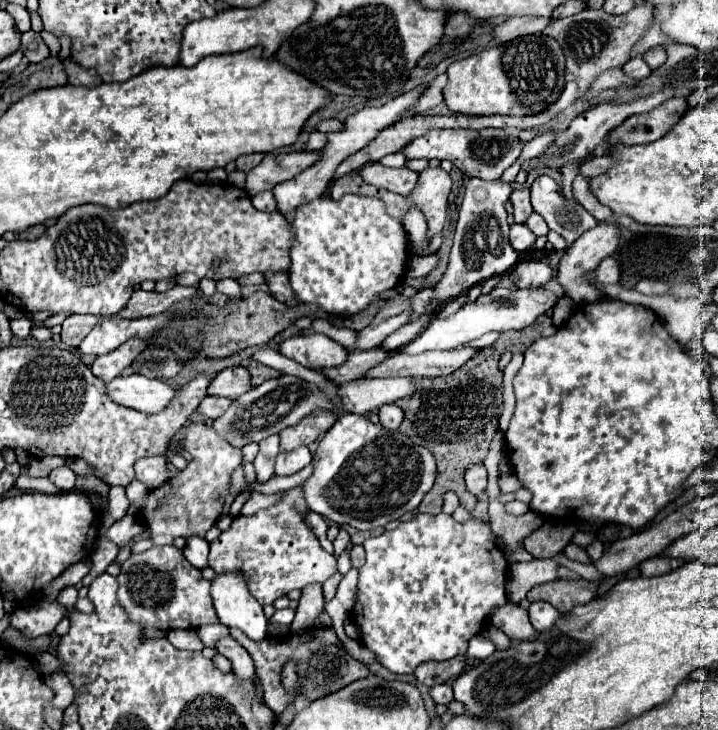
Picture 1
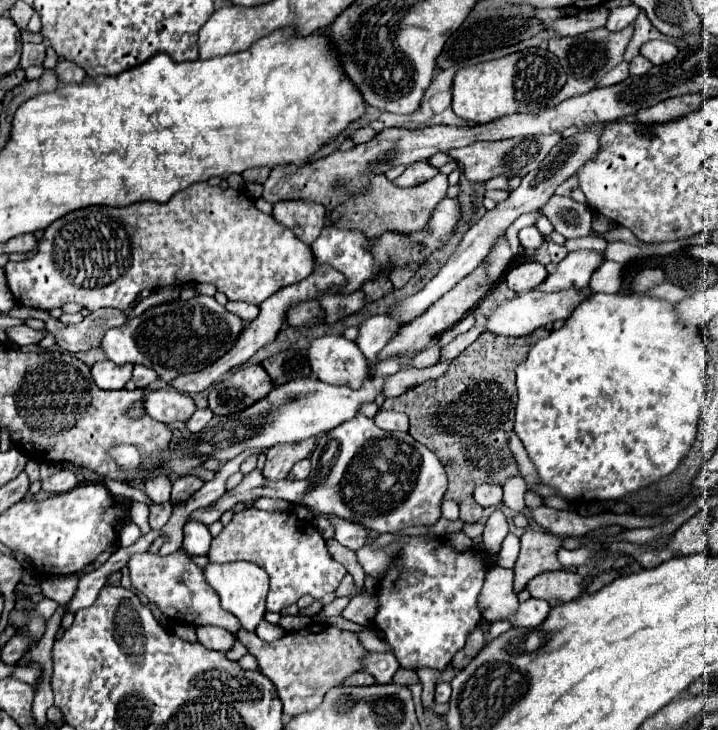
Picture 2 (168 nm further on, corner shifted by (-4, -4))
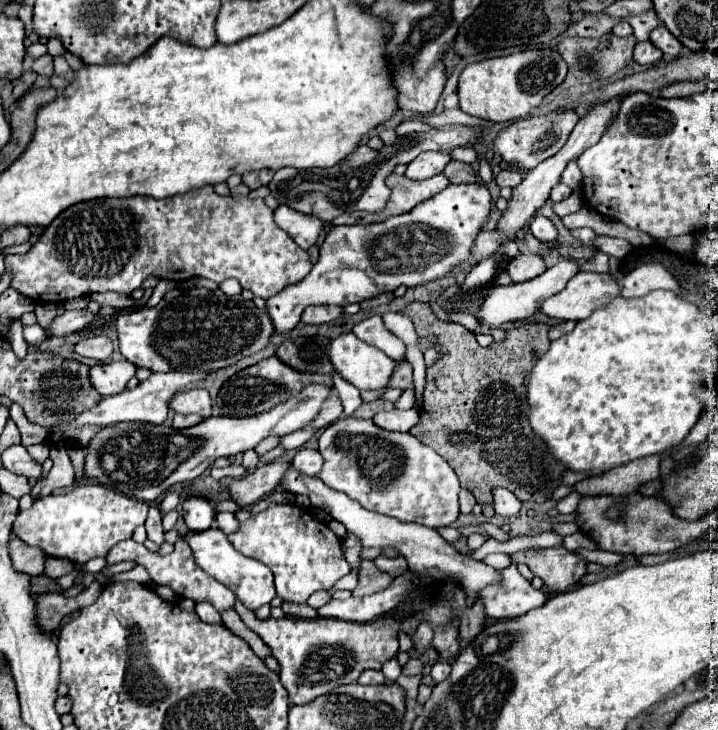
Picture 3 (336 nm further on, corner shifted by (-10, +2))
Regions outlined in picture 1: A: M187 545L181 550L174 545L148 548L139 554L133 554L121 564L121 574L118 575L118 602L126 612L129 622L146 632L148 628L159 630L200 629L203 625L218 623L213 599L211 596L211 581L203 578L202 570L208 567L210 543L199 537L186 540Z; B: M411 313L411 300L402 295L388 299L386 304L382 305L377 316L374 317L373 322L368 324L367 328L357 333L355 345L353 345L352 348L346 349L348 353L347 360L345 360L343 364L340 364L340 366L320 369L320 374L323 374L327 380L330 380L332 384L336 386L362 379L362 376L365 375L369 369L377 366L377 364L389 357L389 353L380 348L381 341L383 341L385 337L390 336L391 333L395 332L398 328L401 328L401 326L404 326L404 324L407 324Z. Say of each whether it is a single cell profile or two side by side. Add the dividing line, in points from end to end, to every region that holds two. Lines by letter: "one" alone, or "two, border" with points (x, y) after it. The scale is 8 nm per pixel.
A: two, border (182, 550), (184, 557), (201, 570)
B: two, border (379, 346), (376, 345), (364, 351), (353, 351), (348, 355)

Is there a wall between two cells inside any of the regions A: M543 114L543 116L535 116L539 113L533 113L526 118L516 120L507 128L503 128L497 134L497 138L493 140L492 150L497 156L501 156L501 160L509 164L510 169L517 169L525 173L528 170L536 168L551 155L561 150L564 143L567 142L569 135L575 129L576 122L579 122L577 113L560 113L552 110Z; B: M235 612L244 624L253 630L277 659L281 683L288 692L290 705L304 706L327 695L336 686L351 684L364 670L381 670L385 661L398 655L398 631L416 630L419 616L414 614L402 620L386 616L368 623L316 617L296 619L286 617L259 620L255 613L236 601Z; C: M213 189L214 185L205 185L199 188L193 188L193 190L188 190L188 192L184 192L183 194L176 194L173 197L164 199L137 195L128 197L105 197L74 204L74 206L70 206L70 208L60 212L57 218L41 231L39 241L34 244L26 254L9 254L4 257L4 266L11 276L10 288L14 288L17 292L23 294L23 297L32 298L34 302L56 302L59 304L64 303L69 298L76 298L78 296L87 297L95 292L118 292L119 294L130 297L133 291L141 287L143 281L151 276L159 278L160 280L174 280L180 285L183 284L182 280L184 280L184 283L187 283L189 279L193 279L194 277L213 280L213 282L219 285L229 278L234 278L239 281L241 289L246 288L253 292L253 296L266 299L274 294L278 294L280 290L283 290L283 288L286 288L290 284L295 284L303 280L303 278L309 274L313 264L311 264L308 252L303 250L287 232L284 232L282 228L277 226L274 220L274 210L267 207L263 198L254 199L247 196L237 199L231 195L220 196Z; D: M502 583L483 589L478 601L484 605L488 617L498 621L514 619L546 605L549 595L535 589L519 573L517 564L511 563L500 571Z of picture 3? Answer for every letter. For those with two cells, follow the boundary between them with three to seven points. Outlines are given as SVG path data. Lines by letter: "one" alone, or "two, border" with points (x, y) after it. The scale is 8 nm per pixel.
A: one
B: one
C: one
D: one

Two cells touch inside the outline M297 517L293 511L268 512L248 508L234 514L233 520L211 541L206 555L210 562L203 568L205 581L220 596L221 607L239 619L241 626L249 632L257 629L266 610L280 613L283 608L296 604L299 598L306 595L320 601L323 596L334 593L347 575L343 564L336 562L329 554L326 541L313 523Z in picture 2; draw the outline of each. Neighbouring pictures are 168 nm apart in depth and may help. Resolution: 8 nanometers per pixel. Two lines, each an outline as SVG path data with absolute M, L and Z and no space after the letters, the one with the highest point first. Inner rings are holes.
M254 507L237 512L221 533L214 536L206 556L213 563L246 561L265 569L270 579L267 611L280 613L306 595L320 601L335 592L347 570L329 554L326 541L313 523L297 517L293 511L268 512Z
M246 561L232 563L213 563L209 562L203 568L205 581L220 596L221 607L239 619L241 626L249 632L257 629L266 611L267 593L270 587L269 575L265 569L257 564Z

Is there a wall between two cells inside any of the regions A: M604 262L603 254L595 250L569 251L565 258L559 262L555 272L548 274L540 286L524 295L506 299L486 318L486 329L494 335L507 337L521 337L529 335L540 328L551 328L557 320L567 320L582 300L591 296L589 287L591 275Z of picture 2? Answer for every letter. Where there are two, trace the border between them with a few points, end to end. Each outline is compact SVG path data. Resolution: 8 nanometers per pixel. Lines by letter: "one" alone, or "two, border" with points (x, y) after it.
A: two, border (588, 287), (586, 286), (581, 290), (575, 290), (571, 287), (552, 292), (535, 289)

